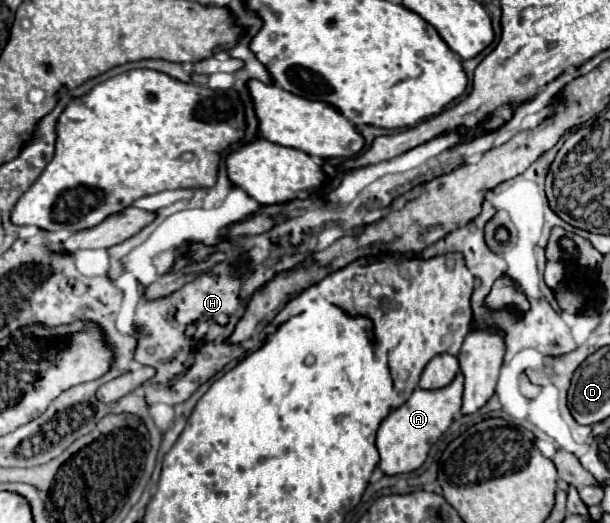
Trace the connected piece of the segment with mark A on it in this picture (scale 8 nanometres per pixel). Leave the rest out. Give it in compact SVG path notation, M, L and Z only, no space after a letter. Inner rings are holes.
M457 373L457 377L441 389L415 389L413 395L395 411L389 413L389 417L381 423L377 431L377 449L381 455L379 467L387 475L399 475L415 471L423 465L431 443L435 443L451 425L453 417L461 411L463 399L463 375Z

